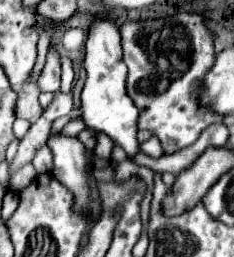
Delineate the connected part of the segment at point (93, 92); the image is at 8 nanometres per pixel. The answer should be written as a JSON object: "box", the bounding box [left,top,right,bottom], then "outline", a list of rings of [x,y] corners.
{"box":[81,25,139,151],"outline":[[[91,25],[89,39],[87,39],[85,71],[87,71],[87,81],[81,91],[81,109],[83,109],[83,119],[87,127],[93,131],[105,133],[123,151],[135,151],[139,111],[125,91],[127,67],[123,63],[121,35],[115,25]]]}

